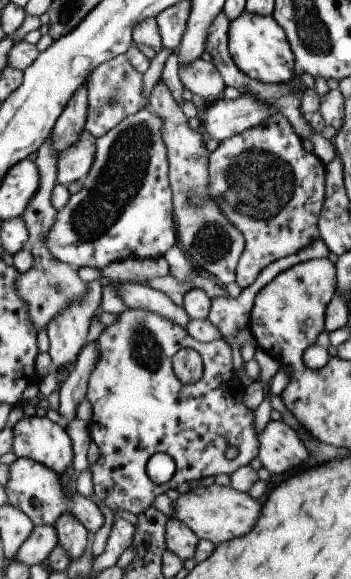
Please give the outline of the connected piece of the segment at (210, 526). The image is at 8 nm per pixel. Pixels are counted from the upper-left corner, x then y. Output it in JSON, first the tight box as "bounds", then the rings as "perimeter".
{"bounds":[171,483,260,543],"perimeter":[[[215,483],[209,486],[196,484],[187,492],[179,494],[171,504],[173,505],[171,518],[186,525],[199,540],[208,540],[212,543],[222,543],[232,537],[248,533],[260,509],[258,500],[251,498],[246,492],[239,492],[229,485],[219,486]]]}

